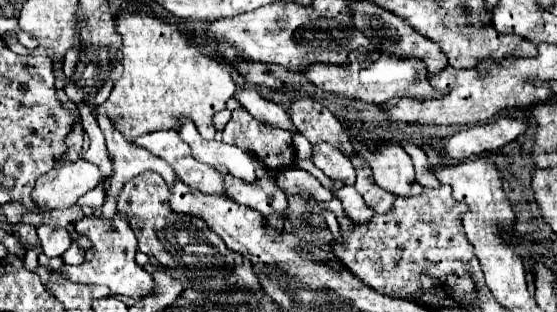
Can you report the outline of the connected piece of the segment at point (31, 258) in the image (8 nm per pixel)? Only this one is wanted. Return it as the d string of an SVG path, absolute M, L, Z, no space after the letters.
M37 245L34 249L30 249L26 252L26 257L24 258L24 266L32 271L35 272L38 264L38 256L43 252L41 245Z

